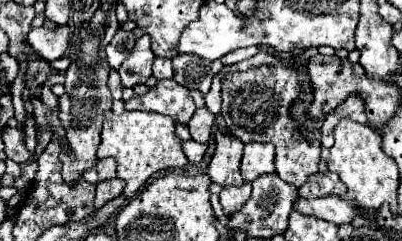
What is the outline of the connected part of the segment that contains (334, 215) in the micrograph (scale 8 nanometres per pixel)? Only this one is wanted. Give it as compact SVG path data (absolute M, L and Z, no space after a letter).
M336 195L322 197L322 199L298 197L294 201L294 211L302 213L302 215L320 217L324 221L332 221L336 225L350 223L354 215L362 215L362 211L356 211L352 205L348 205L348 201L344 201L344 199L336 197Z

